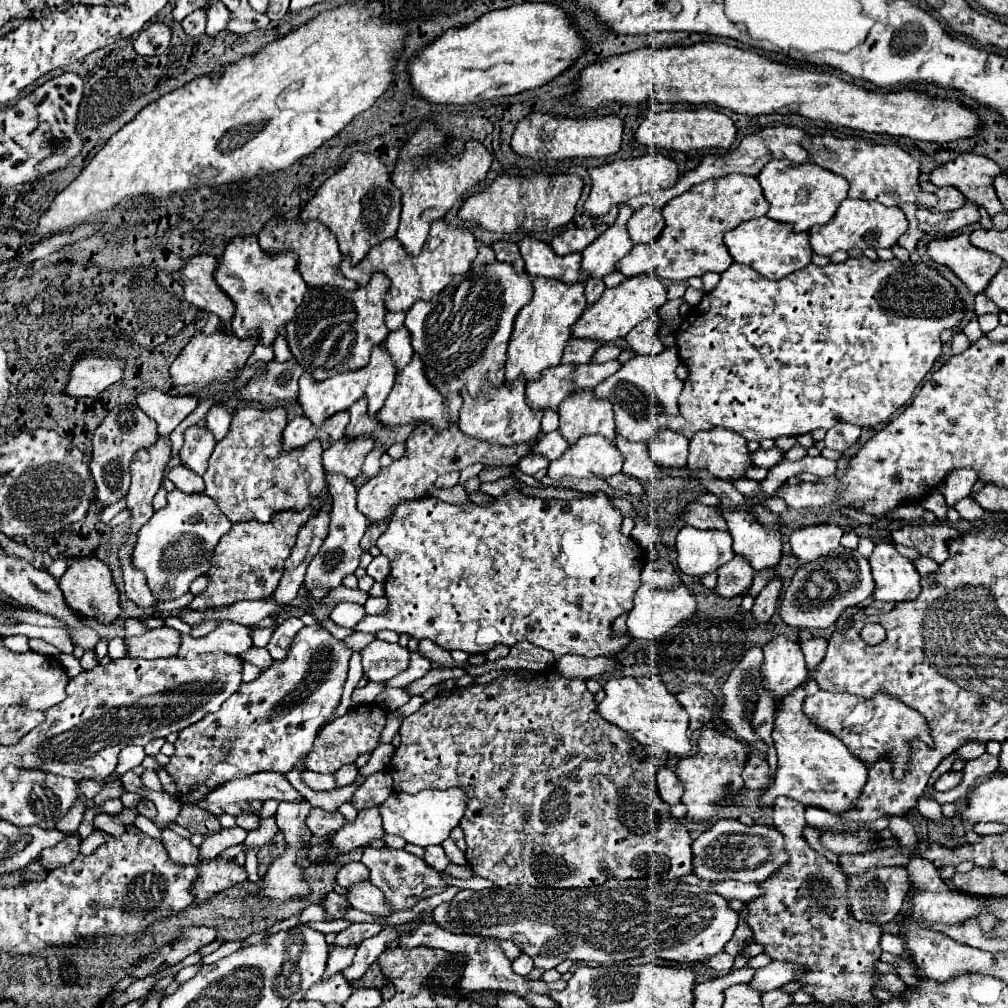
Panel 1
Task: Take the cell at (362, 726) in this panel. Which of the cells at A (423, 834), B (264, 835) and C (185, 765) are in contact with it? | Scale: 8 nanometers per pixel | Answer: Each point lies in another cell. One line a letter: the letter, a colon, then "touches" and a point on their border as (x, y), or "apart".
A: apart
B: apart
C: touches (314, 739)

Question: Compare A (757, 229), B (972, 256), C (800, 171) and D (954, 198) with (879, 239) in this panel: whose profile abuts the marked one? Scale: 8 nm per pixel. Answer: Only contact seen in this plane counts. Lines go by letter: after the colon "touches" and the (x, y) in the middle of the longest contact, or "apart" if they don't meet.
A: touches (809, 242)
B: apart
C: touches (832, 218)
D: apart

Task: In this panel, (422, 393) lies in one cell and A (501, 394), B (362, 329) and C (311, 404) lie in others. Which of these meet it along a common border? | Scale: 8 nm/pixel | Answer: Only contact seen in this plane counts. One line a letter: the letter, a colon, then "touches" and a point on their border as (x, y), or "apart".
A: touches (460, 409)
B: apart
C: touches (388, 394)

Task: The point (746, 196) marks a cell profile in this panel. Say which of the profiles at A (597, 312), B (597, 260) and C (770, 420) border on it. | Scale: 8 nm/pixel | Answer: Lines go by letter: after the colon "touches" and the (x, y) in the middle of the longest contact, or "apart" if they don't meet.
A: touches (650, 273)
B: touches (623, 257)
C: touches (727, 269)

